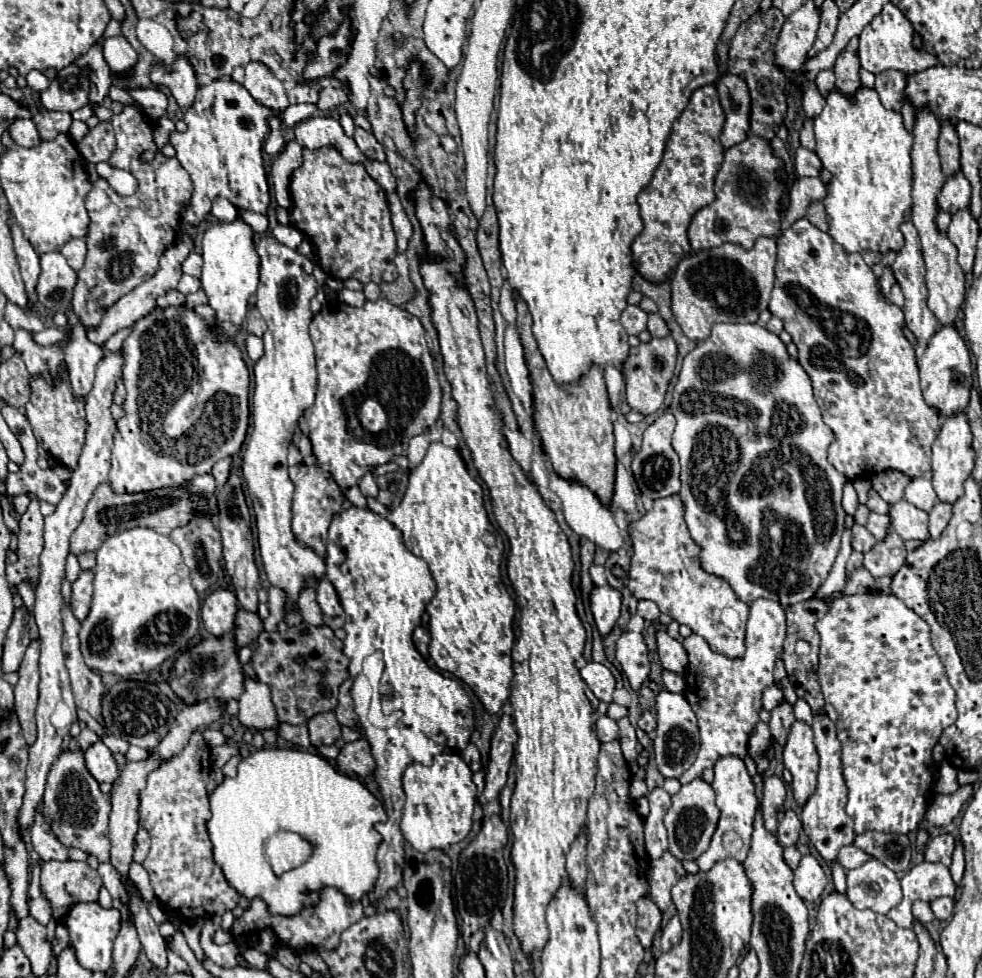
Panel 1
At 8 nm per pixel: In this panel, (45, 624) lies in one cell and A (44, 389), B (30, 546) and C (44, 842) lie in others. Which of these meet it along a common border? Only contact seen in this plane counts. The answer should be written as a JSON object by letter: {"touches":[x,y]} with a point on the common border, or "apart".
{"A":{"touches":[84,435]},"B":{"touches":[40,554]},"C":{"touches":[34,818]}}

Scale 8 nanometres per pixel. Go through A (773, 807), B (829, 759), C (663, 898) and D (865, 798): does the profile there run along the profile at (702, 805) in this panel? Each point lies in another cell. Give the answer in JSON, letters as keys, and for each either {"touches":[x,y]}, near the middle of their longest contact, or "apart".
{"A":"apart","B":"apart","C":{"touches":[673,855]},"D":"apart"}

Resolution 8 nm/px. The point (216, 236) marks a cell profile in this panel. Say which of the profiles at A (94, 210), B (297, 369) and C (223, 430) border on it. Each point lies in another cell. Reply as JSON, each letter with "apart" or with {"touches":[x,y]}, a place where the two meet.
{"A":"apart","B":{"touches":[259,266]},"C":{"touches":[219,335]}}

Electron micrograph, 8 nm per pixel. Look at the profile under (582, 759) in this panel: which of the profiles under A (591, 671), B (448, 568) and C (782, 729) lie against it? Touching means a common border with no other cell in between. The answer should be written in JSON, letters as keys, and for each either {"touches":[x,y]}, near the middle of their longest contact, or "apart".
{"A":{"touches":[587,685]},"B":{"touches":[511,650]},"C":"apart"}

